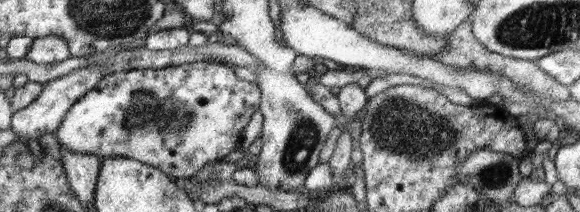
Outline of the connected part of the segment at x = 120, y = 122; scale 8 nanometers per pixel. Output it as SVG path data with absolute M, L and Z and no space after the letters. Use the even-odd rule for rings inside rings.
M194 61L183 65L169 66L163 69L136 69L124 72L115 72L100 78L95 89L81 97L71 109L65 114L61 125L56 129L54 135L58 140L60 147L65 146L74 152L84 154L93 154L100 157L102 162L105 158L111 156L128 157L137 161L143 161L147 165L157 166L157 169L164 170L169 176L177 178L191 178L192 175L205 169L213 161L222 161L225 155L229 155L241 141L241 131L249 123L251 115L259 109L259 103L263 103L263 94L258 85L248 83L248 81L239 78L233 72L233 65L225 63L215 63L208 61Z

